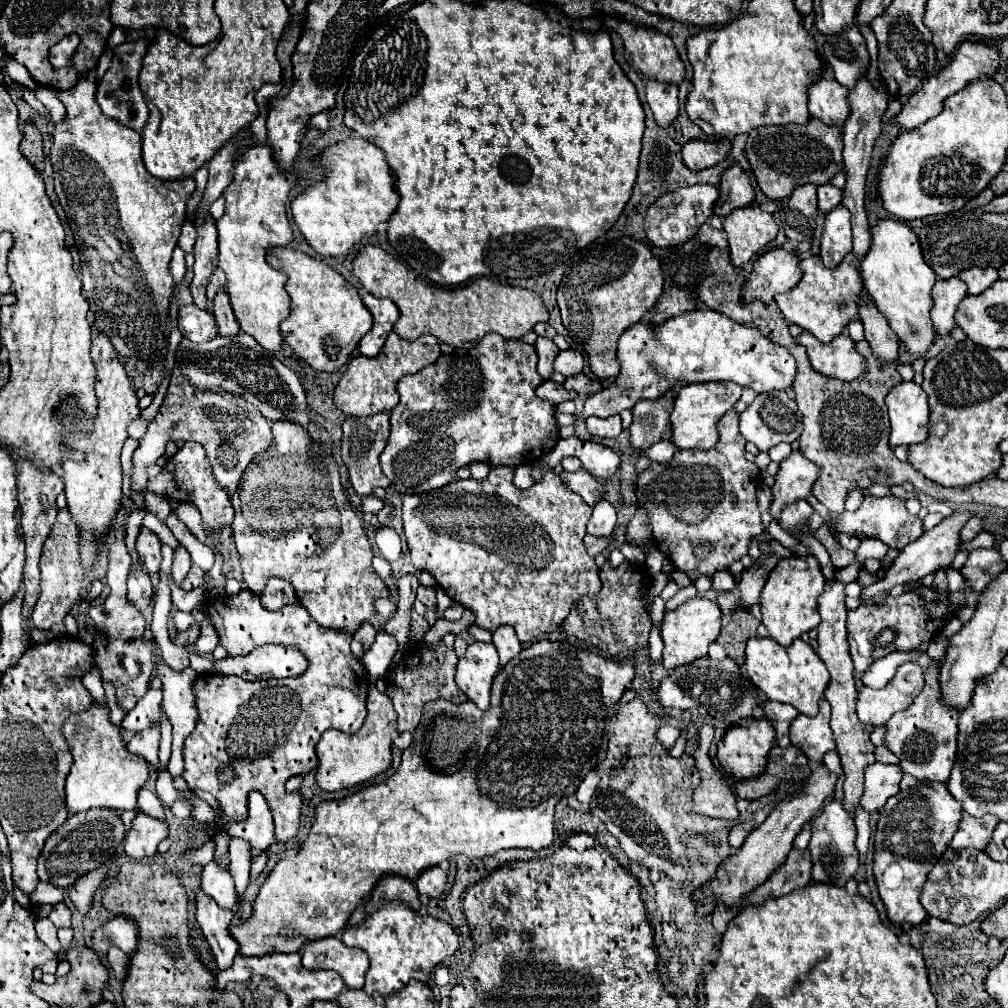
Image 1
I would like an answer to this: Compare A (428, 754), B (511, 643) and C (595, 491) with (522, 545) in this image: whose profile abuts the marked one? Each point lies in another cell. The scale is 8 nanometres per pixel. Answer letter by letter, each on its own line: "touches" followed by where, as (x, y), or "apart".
A: touches (536, 640)
B: touches (514, 631)
C: touches (574, 491)

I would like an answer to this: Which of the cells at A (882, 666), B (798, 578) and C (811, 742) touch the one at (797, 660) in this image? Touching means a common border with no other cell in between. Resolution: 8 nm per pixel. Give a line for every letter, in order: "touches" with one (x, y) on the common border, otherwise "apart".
A: apart
B: touches (780, 643)
C: touches (816, 712)

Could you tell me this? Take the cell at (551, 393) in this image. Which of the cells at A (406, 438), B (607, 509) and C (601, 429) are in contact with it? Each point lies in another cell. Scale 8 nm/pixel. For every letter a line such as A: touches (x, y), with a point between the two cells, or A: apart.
A: touches (543, 399)
B: apart
C: apart

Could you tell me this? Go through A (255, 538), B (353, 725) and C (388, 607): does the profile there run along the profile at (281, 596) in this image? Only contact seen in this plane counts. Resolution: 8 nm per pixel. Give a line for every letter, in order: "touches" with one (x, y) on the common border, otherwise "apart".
A: touches (282, 579)
B: touches (273, 610)
C: apart

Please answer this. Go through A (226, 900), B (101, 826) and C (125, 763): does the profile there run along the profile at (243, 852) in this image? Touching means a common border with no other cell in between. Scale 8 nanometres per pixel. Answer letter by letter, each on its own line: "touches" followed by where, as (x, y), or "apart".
A: touches (234, 881)
B: apart
C: apart

